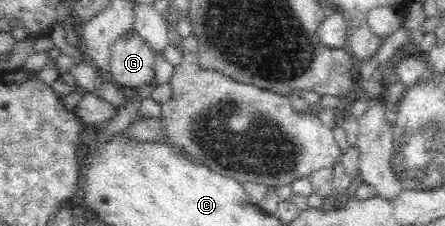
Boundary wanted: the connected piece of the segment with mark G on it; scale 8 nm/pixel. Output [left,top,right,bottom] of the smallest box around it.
[108,30,156,86]

